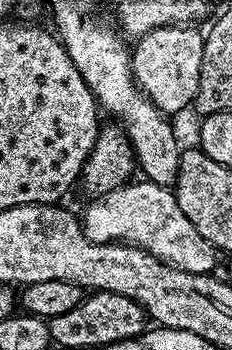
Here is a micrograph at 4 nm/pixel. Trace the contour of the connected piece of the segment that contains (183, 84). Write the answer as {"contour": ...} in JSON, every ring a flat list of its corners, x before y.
{"contour":[[168,24,140,37,132,49,133,81,160,112,174,114,192,105,199,90,199,70,203,66,204,35,193,26]]}

